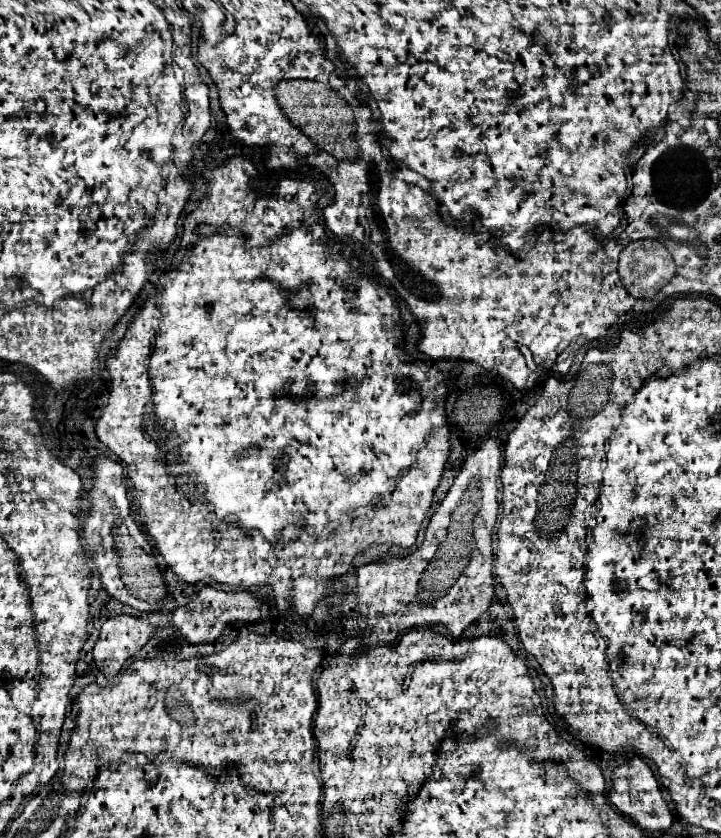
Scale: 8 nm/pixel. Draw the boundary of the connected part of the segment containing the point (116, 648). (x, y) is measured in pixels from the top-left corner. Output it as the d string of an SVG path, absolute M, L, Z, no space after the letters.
M116 615L110 617L102 629L100 637L94 645L94 663L96 667L112 679L120 673L126 659L134 657L134 653L148 643L150 637L156 635L156 629L150 629L144 619L134 615Z

